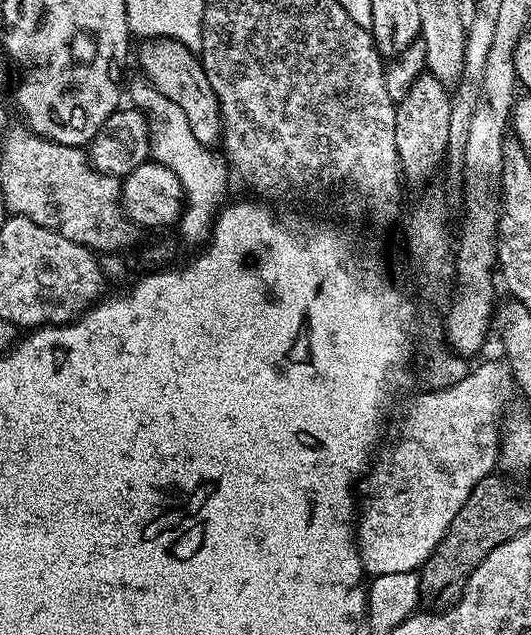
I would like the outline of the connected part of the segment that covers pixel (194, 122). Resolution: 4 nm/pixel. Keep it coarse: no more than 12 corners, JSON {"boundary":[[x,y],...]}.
{"boundary":[[144,40],[148,83],[201,146],[222,140],[220,104],[197,53]]}

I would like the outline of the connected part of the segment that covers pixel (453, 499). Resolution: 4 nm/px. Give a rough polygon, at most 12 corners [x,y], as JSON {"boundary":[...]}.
{"boundary":[[500,360],[422,397],[375,457],[369,577],[423,568],[497,471]]}

